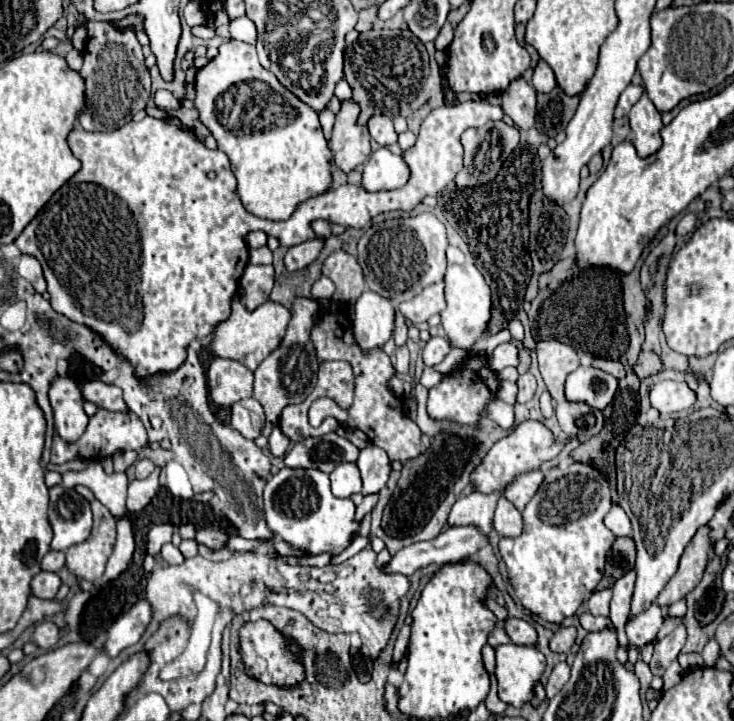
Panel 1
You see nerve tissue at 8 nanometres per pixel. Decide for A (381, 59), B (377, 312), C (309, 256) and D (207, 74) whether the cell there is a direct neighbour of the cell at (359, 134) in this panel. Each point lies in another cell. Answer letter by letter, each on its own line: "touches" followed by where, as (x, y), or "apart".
A: touches (357, 104)
B: apart
C: apart
D: touches (331, 153)

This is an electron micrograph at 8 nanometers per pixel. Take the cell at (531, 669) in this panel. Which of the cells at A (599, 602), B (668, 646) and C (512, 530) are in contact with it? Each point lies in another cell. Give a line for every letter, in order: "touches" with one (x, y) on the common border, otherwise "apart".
A: apart
B: apart
C: apart

